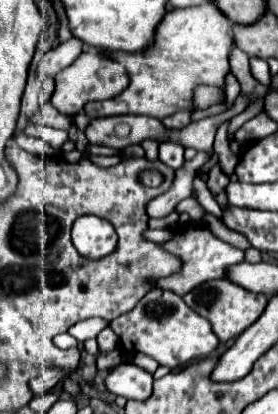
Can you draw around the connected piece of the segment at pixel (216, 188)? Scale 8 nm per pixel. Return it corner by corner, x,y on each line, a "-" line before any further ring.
219,162
213,164
213,166
209,168
209,172
207,172
207,186
209,186
213,198
219,202
221,208
229,206
227,200
225,200
225,196
223,196
223,188
225,188
227,184
229,184
229,176
221,170
221,164
219,164

